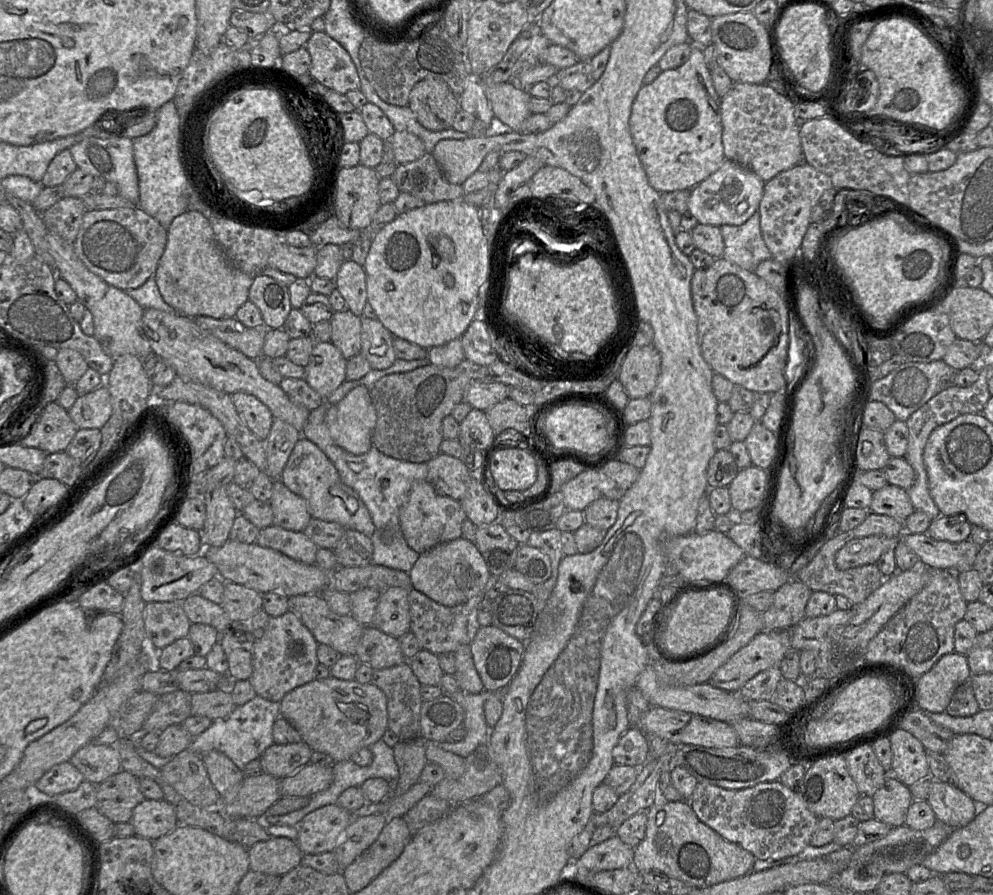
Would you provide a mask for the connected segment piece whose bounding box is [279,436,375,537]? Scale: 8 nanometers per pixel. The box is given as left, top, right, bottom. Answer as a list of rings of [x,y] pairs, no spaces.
[[[302,436],[296,442],[279,479],[291,492],[306,500],[312,518],[336,522],[368,537],[375,532],[370,513],[359,494],[341,481],[329,458],[307,438]]]

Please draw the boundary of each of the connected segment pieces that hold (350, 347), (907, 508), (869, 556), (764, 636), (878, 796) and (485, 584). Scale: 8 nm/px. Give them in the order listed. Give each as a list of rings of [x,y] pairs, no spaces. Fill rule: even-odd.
[[[351,310],[335,311],[329,320],[331,340],[348,360],[361,351],[361,317]]]
[[[887,484],[883,488],[873,491],[868,511],[888,515],[904,522],[915,511],[915,508],[907,490]]]
[[[867,536],[847,542],[835,555],[835,564],[840,570],[875,564],[884,551],[895,547],[898,538]]]
[[[790,630],[761,631],[719,667],[711,676],[709,683],[716,688],[737,693],[758,673],[773,666],[779,666],[780,661],[791,649]]]
[[[889,777],[872,796],[874,818],[891,827],[905,825],[908,809],[914,798],[908,786]]]
[[[462,537],[441,543],[420,554],[409,576],[411,588],[444,606],[456,606],[483,594],[495,579],[476,545]]]

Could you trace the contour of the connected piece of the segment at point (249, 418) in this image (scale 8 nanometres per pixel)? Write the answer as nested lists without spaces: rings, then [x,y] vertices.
[[[245,392],[231,394],[234,406],[251,432],[265,441],[274,417],[270,409],[254,395]]]

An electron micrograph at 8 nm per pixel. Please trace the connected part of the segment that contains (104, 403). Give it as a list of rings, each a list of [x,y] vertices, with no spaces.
[[[107,386],[79,395],[68,413],[79,429],[101,429],[113,414]]]

